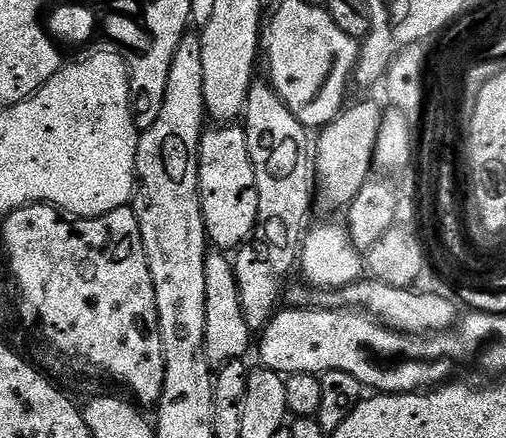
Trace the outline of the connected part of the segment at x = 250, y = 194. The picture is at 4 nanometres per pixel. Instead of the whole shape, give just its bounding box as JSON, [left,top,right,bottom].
[200,123,258,251]

